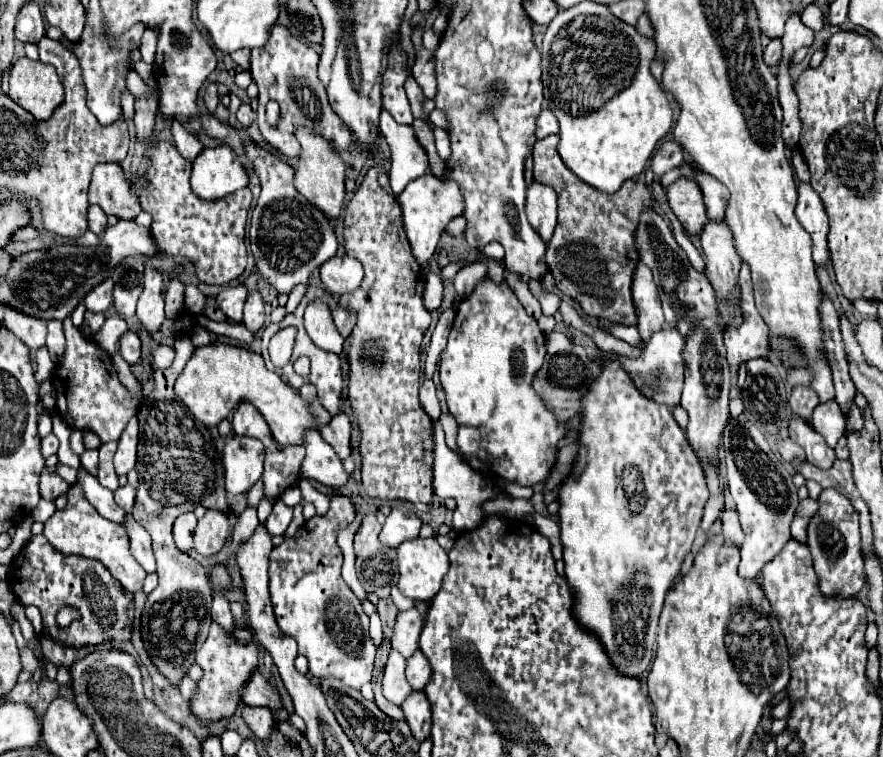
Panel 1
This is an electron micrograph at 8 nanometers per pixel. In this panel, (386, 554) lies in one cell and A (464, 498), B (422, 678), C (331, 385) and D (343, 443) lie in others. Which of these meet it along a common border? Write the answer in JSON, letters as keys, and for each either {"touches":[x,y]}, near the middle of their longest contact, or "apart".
{"A":"apart","B":"apart","C":"apart","D":"apart"}

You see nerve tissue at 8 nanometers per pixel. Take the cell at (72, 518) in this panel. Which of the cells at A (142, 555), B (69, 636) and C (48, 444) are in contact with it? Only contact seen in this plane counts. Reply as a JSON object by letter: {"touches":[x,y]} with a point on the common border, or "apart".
{"A":{"touches":[131,550]},"B":{"touches":[90,558]},"C":"apart"}

